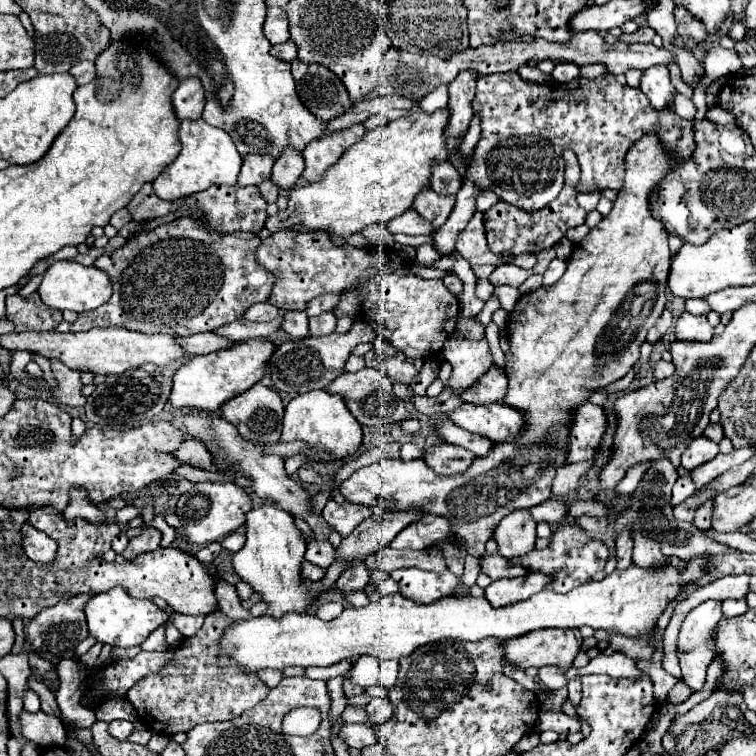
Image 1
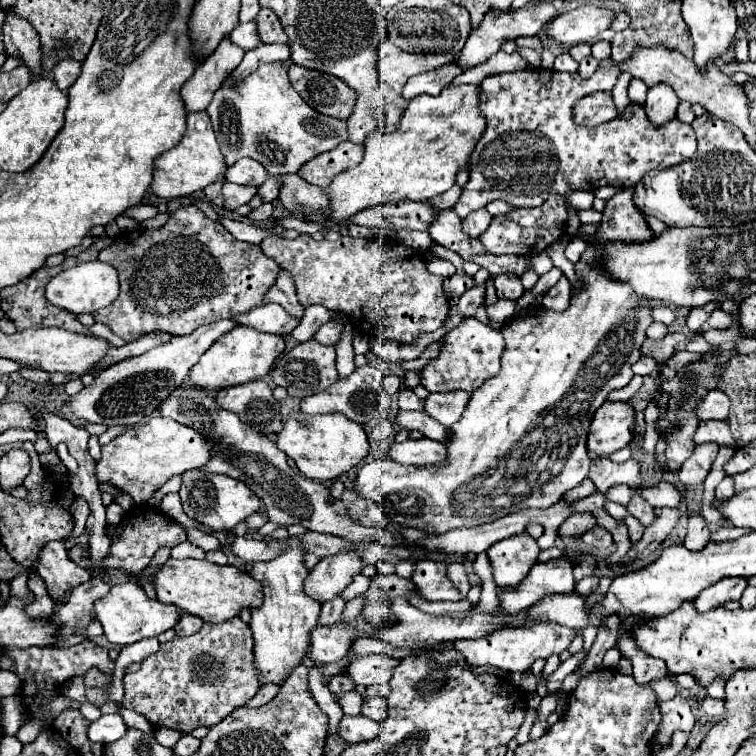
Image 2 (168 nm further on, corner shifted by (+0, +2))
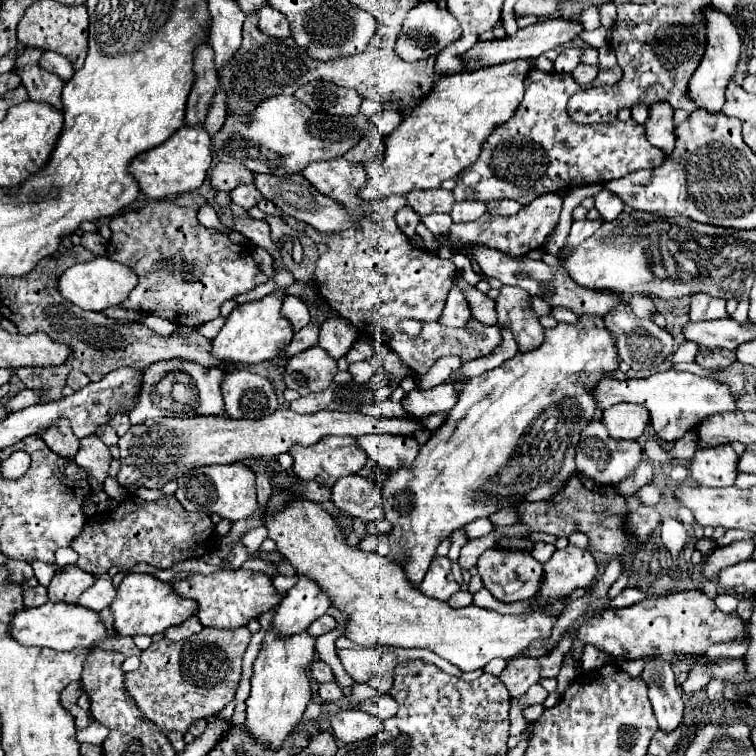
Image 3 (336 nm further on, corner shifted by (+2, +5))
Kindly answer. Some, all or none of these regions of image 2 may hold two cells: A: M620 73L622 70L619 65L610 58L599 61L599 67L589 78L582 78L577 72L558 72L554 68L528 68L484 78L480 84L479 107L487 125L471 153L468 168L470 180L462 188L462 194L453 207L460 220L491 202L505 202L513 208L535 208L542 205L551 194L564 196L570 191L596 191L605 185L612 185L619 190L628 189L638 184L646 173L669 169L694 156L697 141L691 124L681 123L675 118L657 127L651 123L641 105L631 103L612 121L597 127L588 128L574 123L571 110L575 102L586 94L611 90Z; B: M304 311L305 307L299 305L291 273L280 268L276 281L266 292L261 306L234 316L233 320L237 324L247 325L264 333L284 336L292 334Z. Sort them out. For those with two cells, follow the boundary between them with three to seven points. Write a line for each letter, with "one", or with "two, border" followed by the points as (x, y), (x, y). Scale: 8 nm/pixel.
A: one
B: two, border (261, 306), (269, 303), (280, 304), (291, 315), (300, 318)

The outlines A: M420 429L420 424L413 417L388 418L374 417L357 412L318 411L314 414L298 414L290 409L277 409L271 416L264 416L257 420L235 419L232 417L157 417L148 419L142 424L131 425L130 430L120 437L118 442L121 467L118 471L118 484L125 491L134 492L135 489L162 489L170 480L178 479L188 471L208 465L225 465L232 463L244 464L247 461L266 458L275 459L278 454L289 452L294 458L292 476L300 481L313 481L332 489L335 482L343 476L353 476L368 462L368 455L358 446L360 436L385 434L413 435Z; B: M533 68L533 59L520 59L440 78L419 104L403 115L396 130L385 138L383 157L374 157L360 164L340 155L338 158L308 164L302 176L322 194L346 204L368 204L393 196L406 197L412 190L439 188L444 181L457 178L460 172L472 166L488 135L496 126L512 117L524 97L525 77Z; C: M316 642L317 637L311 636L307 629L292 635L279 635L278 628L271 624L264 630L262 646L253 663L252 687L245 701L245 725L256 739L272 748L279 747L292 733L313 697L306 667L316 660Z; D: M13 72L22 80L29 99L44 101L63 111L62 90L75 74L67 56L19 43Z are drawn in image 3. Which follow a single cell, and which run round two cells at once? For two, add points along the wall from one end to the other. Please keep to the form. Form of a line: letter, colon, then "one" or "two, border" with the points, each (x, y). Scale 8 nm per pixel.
A: two, border (356, 439), (352, 435), (324, 435), (309, 445), (296, 443), (289, 451)
B: two, border (363, 164), (366, 179), (356, 191), (356, 194), (367, 202)
C: one
D: two, border (44, 51), (39, 58), (39, 64), (47, 71), (54, 73), (64, 83)

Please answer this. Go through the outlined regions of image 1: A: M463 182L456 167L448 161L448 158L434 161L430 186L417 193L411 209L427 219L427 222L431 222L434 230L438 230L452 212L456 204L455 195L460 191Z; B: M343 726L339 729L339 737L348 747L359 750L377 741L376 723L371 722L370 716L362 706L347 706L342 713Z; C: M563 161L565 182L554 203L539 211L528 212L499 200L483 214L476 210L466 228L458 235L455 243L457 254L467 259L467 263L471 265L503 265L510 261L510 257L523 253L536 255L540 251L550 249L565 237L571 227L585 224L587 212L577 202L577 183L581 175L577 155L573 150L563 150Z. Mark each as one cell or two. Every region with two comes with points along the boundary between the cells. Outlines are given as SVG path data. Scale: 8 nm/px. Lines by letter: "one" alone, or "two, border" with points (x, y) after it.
A: two, border (429, 186), (440, 194), (452, 194), (454, 196)
B: two, border (343, 724), (366, 723), (374, 728)
C: two, border (483, 214), (482, 223), (487, 246), (494, 253), (509, 257)

